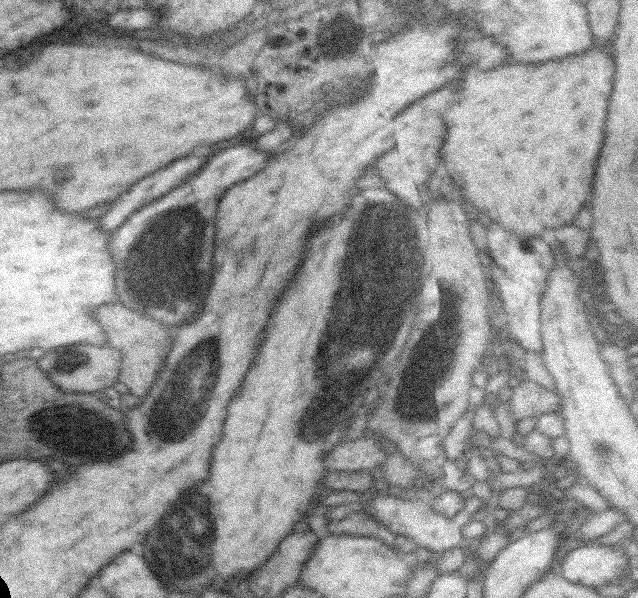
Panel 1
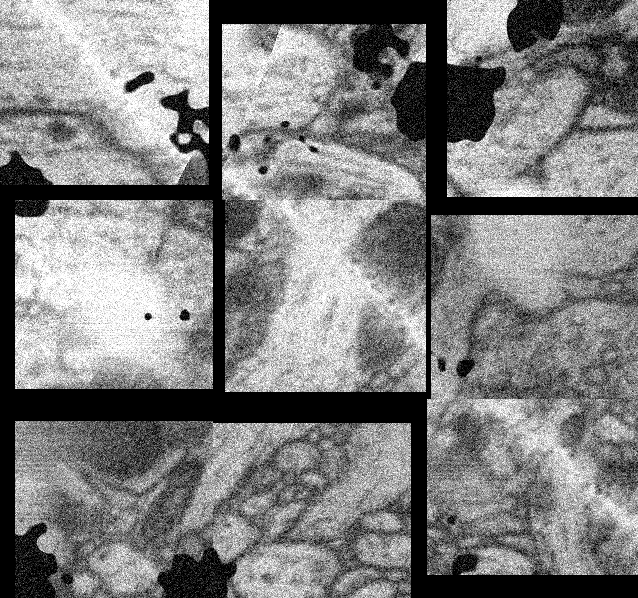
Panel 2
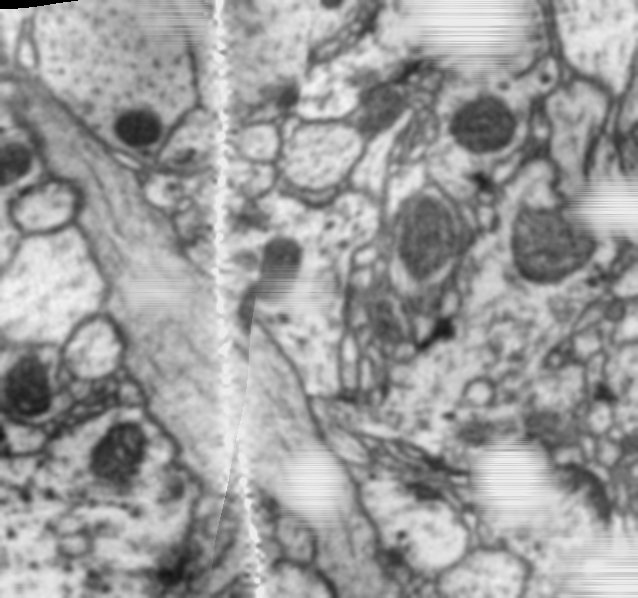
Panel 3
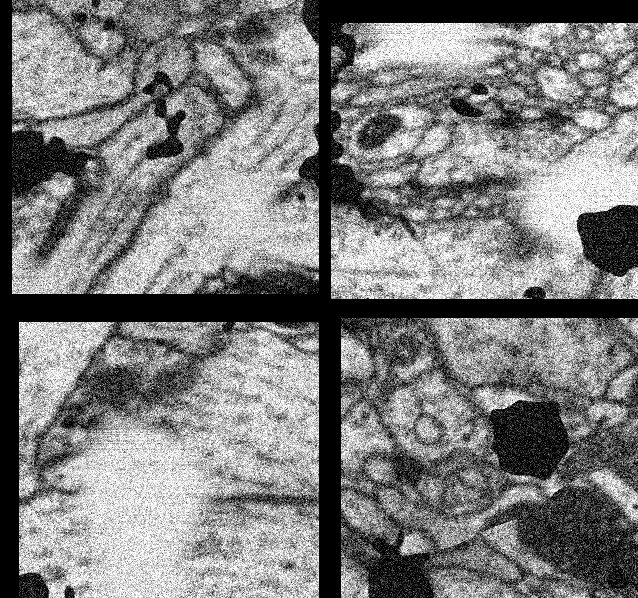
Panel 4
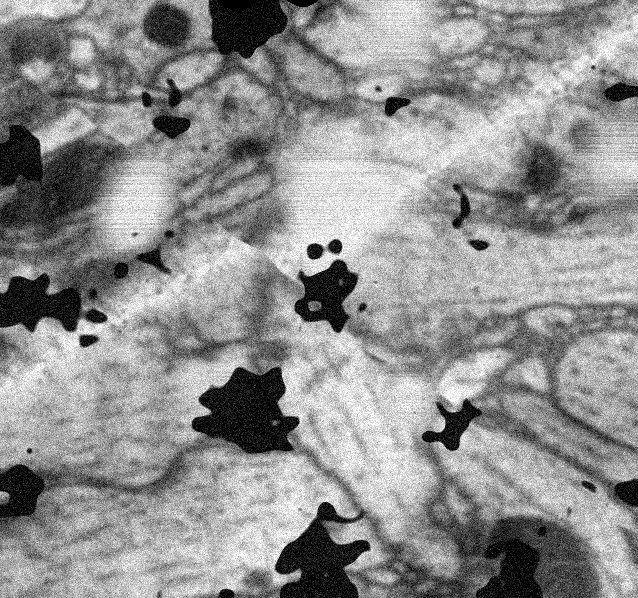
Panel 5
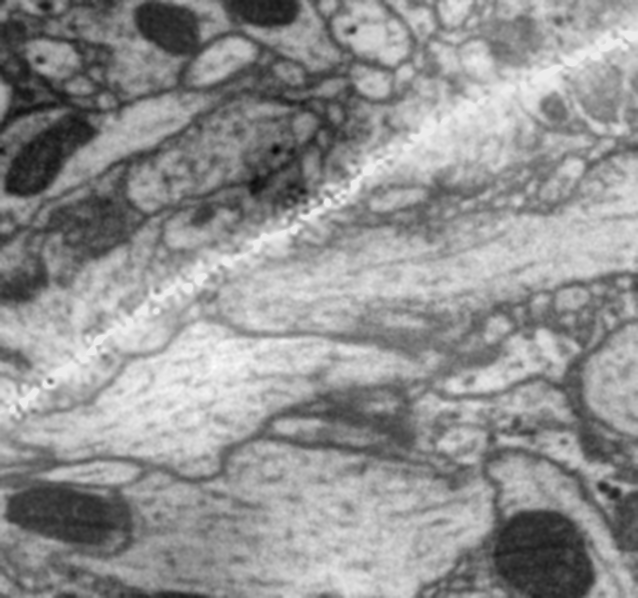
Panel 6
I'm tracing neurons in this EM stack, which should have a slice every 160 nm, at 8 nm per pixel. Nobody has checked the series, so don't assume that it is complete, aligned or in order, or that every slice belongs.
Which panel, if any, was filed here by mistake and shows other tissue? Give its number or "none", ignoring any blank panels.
3

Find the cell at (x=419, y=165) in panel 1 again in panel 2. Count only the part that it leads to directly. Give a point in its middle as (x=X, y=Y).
(x=496, y=137)

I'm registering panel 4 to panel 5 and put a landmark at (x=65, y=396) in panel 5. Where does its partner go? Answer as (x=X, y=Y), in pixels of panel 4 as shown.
(x=280, y=385)

